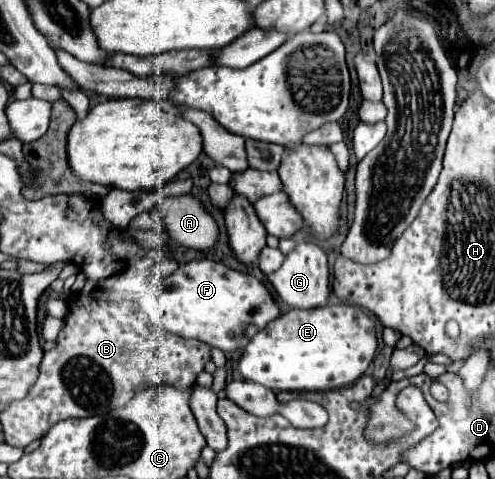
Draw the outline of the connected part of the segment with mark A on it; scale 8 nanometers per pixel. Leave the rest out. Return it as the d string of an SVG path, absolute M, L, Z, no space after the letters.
M192 194L164 198L154 208L154 214L164 224L168 236L184 248L212 250L218 244L220 230L214 216Z

